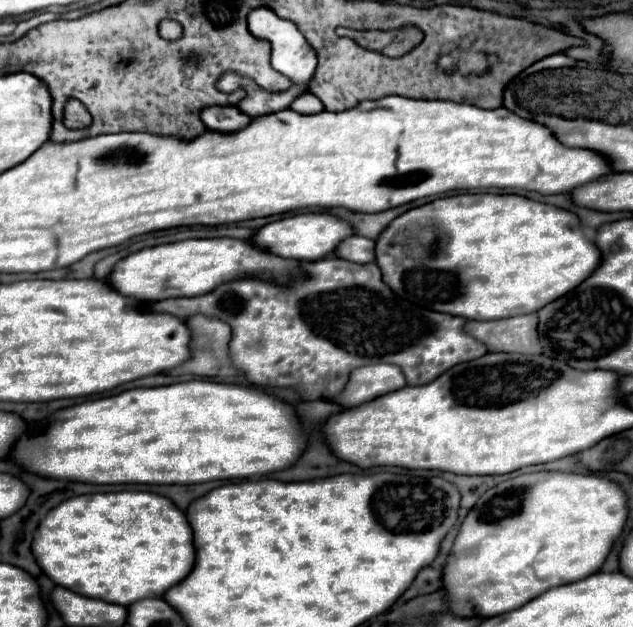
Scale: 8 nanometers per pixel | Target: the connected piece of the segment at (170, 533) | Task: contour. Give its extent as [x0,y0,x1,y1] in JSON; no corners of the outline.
[33,491,195,605]

